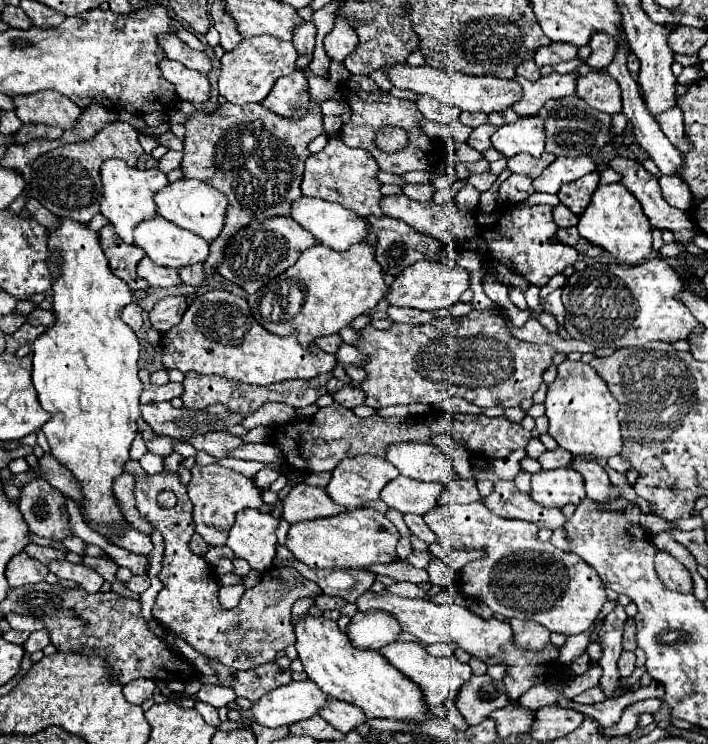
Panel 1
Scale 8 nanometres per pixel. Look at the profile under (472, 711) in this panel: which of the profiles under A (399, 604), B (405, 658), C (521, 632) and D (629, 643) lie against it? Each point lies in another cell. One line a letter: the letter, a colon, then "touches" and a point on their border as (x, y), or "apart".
A: touches (506, 691)
B: touches (460, 687)
C: apart
D: apart

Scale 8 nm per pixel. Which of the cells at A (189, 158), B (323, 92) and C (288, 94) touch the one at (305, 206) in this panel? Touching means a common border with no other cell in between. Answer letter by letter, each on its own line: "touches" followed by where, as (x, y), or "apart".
A: touches (292, 203)
B: apart
C: apart

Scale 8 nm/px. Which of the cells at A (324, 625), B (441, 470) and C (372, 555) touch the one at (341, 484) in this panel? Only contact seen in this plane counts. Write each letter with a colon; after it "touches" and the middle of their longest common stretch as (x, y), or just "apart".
A: apart
B: touches (392, 464)
C: touches (354, 508)

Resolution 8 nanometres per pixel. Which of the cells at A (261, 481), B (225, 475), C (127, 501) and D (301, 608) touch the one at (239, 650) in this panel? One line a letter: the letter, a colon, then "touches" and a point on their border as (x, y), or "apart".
A: apart
B: touches (191, 510)
C: touches (137, 508)
D: touches (295, 602)

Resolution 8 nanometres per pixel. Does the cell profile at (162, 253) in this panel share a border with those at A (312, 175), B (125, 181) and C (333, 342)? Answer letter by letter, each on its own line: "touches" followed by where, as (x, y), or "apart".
A: apart
B: touches (140, 223)
C: apart

